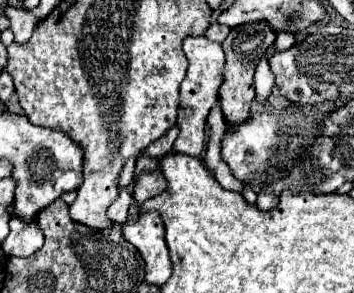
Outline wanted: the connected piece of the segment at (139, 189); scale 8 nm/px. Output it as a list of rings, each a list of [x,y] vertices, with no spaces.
[[[143,171],[137,175],[137,181],[133,185],[133,199],[141,207],[145,199],[159,195],[161,191],[165,191],[165,179],[161,179],[161,171]]]

